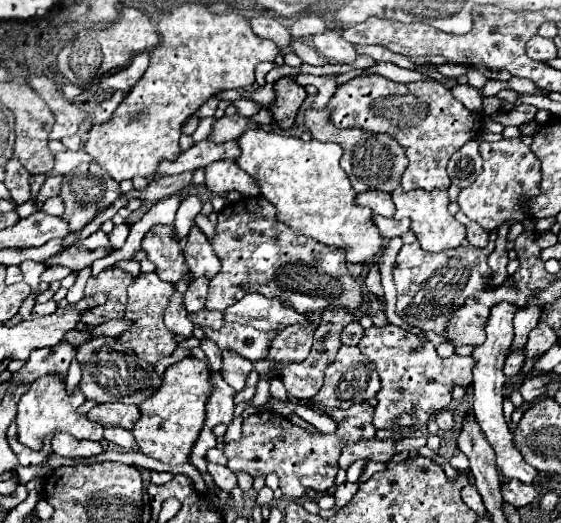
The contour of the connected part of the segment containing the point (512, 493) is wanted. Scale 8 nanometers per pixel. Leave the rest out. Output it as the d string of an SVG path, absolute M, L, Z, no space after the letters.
M511 479L511 481L505 481L503 487L501 487L501 493L503 493L503 501L505 503L511 503L515 507L523 507L527 503L531 503L537 493L541 491L539 485L525 485L517 479Z

